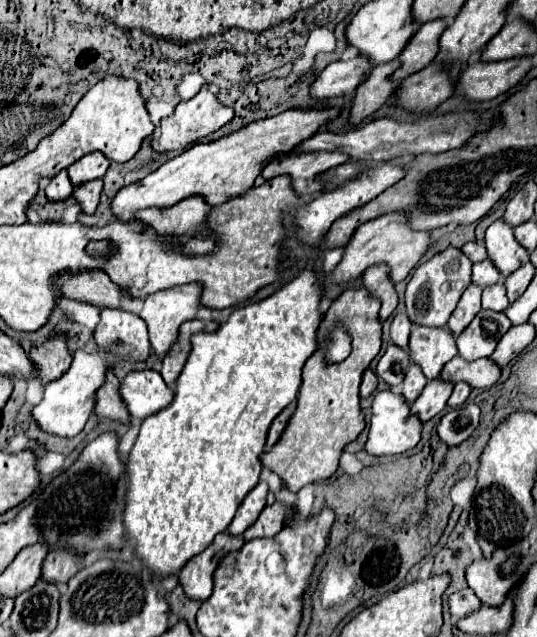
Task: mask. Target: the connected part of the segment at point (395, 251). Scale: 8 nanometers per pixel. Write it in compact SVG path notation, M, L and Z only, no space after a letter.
M385 214L375 220L369 220L361 224L355 234L351 236L351 242L345 248L345 254L341 262L335 266L335 270L329 274L329 280L333 284L345 284L355 278L359 278L367 268L375 264L385 264L389 266L389 278L393 284L405 280L413 266L421 260L423 252L431 244L429 232L415 232L407 226L407 218L401 214Z

